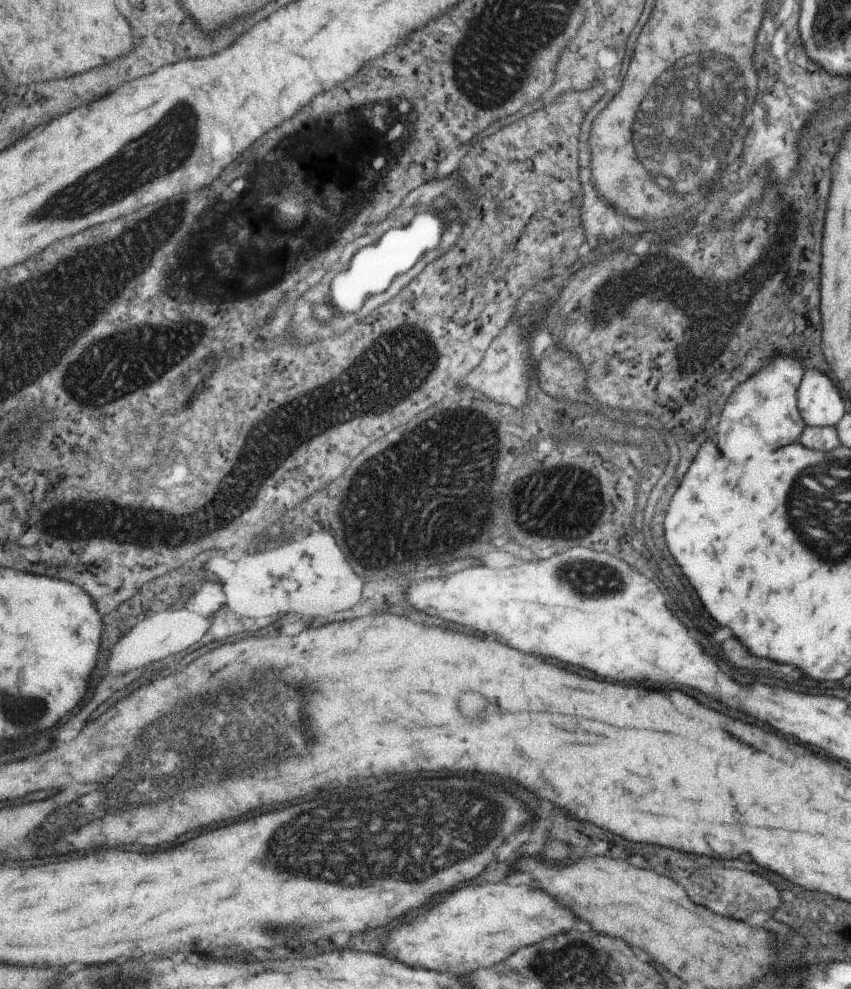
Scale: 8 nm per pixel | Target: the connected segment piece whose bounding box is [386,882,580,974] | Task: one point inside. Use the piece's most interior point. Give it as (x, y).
(482, 925)

